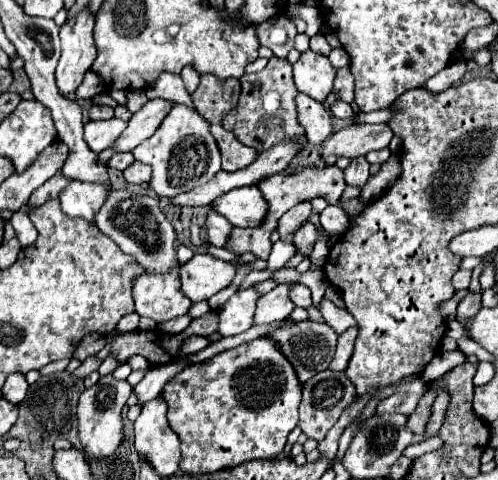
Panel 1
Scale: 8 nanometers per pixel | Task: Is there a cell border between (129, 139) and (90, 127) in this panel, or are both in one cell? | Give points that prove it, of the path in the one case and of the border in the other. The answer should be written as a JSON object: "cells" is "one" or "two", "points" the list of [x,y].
{"cells":"two","points":[[99,154],[102,151],[109,149],[109,146],[112,146],[113,142],[116,142],[117,138],[120,138],[120,135],[126,130],[127,123]]}

